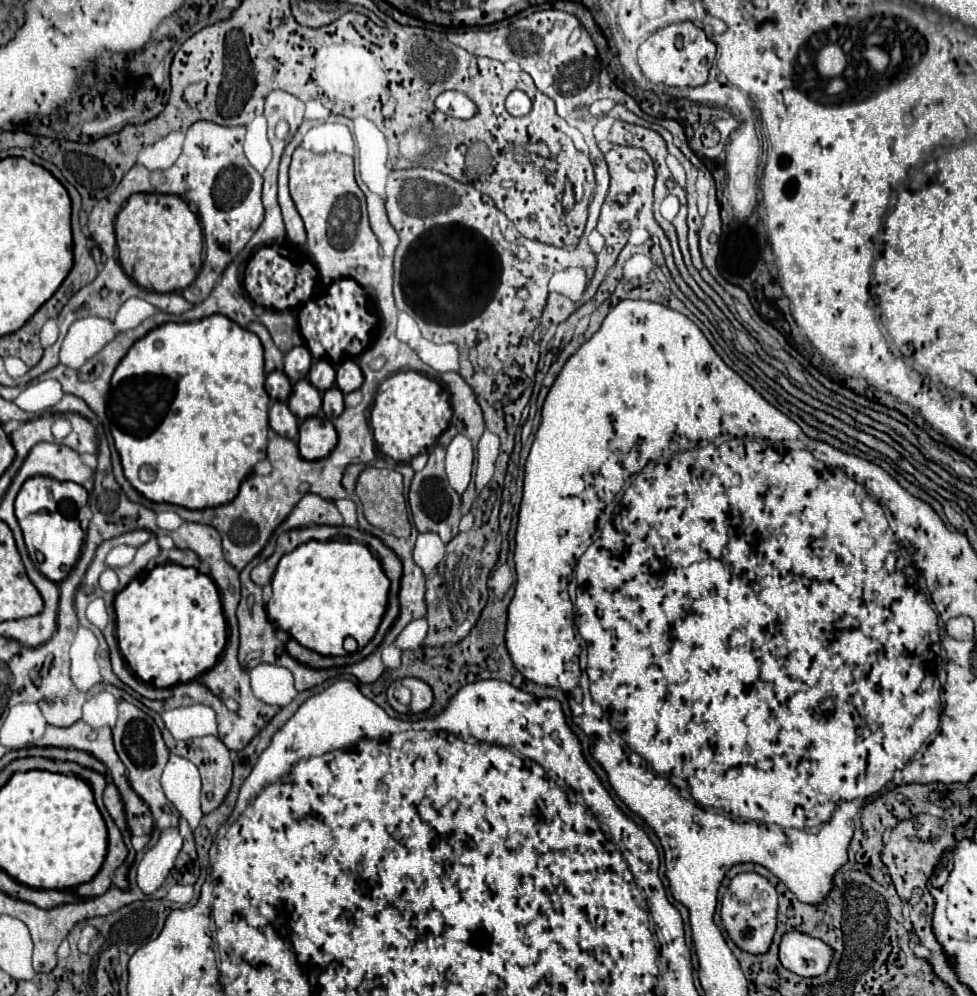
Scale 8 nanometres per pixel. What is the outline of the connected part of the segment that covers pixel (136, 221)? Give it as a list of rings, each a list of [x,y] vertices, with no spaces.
[[[133,194],[117,214],[115,236],[121,268],[149,292],[181,292],[201,270],[203,232],[197,216],[179,196]]]

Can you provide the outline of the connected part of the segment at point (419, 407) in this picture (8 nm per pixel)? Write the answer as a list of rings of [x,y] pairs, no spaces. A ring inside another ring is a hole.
[[[403,370],[389,376],[381,388],[377,388],[371,408],[371,428],[377,448],[395,462],[411,462],[421,452],[427,452],[437,444],[437,436],[447,428],[451,418],[449,394],[437,380],[425,374]]]

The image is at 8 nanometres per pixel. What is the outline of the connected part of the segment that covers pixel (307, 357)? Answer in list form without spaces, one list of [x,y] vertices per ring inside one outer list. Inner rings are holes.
[[[295,346],[287,356],[285,356],[285,368],[283,372],[289,376],[291,384],[303,380],[311,368],[311,352],[307,346]]]

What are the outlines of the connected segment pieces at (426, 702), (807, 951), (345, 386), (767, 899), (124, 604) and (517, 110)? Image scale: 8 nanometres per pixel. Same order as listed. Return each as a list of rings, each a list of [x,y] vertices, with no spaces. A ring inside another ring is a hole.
[[[403,678],[403,680],[395,680],[395,682],[389,686],[389,690],[387,690],[387,700],[389,700],[391,708],[397,710],[397,712],[401,712],[401,714],[419,714],[419,712],[425,712],[425,710],[431,706],[431,702],[433,702],[433,692],[431,692],[431,688],[429,688],[423,680],[419,680],[419,678]],[[399,684],[407,686],[407,688],[411,690],[411,694],[413,694],[409,706],[403,706],[403,704],[399,704],[399,702],[393,698],[393,690],[395,690],[395,686],[399,686]]]
[[[787,932],[781,936],[779,960],[783,968],[795,972],[797,976],[813,978],[825,974],[831,956],[833,950],[813,936],[803,932]]]
[[[345,360],[343,364],[337,366],[335,386],[337,386],[343,394],[349,394],[349,392],[359,390],[361,384],[363,384],[363,374],[361,374],[361,368],[357,366],[357,362]]]
[[[743,872],[737,874],[723,894],[723,908],[721,908],[721,920],[731,936],[731,940],[745,952],[761,954],[767,952],[773,934],[775,934],[775,916],[777,916],[777,892],[769,884],[767,878],[755,874],[755,872]]]
[[[179,564],[139,572],[115,596],[117,642],[133,674],[153,688],[191,682],[211,670],[227,642],[219,590],[211,576]]]
[[[513,90],[505,100],[506,110],[511,116],[525,116],[531,112],[531,100],[521,90]]]

